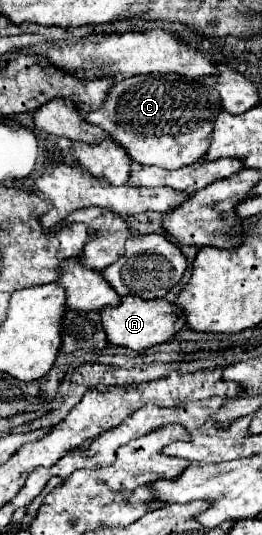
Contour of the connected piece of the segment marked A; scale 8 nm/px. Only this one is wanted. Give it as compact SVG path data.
M123 297L121 305L105 307L101 311L101 323L103 323L103 329L107 331L109 343L123 345L133 351L143 351L153 345L167 343L175 337L175 333L179 333L185 327L183 311L177 305L165 299L147 301L147 299L135 299L135 297Z

